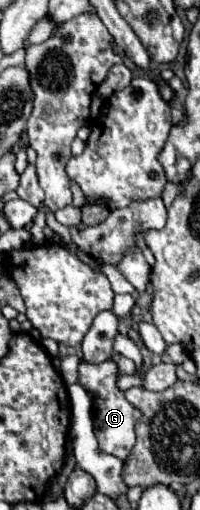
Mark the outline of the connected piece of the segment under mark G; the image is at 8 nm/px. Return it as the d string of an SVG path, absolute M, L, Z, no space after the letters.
M81 359L79 363L79 385L91 395L93 403L93 429L99 441L99 451L105 455L115 455L125 461L135 445L135 423L139 419L139 409L133 407L125 399L125 391L117 387L119 381L119 365L113 359L105 359L103 363L89 363Z

